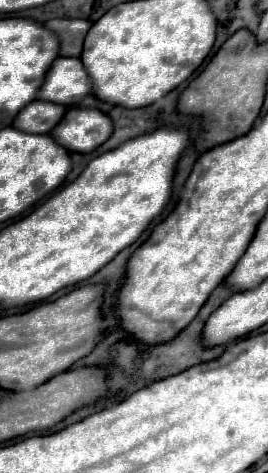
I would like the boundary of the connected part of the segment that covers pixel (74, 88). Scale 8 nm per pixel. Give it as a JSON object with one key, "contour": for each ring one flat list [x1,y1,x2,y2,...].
{"contour":[[57,58,39,88,37,100,71,106,91,92,89,78,85,74,83,62,79,58]]}

